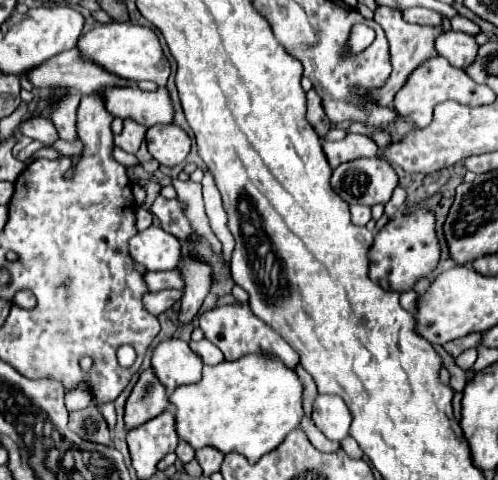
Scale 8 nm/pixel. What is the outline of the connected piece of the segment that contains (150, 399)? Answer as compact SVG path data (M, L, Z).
M144 369L126 401L126 411L124 411L126 429L130 431L138 425L144 425L146 419L158 417L168 407L170 401L168 401L166 387L158 381L152 369Z

